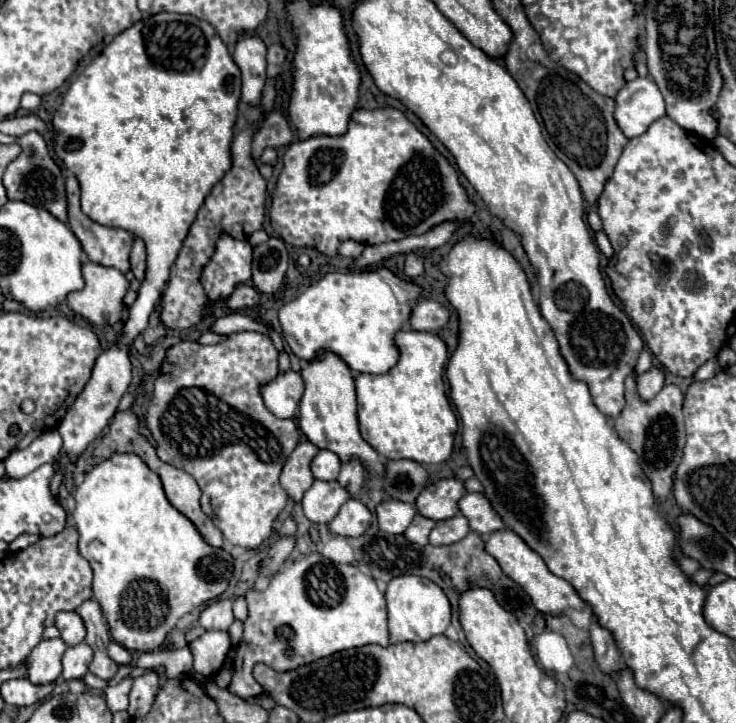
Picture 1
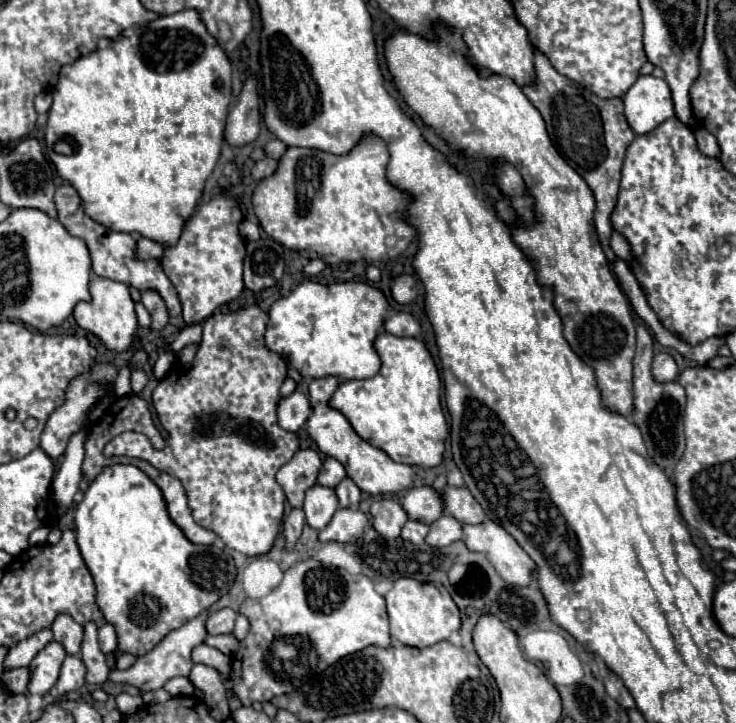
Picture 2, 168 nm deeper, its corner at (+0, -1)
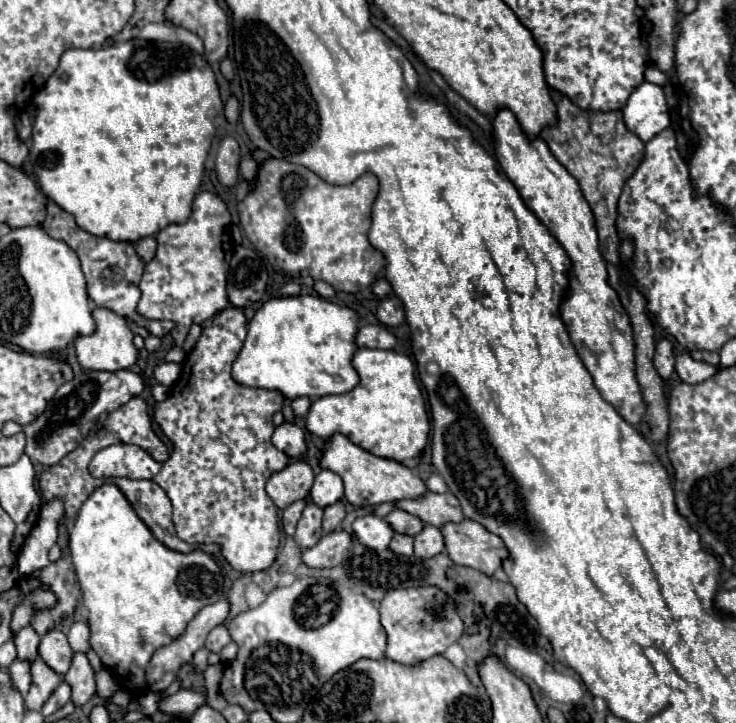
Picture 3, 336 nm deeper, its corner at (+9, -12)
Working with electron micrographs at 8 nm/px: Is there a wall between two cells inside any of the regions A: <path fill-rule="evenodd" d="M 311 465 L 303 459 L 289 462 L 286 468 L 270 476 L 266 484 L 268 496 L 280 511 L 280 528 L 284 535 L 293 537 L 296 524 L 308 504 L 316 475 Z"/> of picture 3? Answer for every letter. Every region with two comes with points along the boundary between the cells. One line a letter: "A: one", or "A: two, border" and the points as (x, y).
A: two, border (308, 497), (292, 501), (280, 512)

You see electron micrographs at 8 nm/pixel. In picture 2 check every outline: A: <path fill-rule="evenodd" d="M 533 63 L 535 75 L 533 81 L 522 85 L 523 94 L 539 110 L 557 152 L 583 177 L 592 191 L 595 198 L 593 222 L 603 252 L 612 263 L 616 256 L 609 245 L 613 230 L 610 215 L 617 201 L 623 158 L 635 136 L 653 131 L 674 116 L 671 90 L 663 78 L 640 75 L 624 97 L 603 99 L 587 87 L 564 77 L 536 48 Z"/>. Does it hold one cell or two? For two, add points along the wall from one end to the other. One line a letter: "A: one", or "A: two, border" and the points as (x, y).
A: two, border (622, 98), (623, 114), (635, 135)

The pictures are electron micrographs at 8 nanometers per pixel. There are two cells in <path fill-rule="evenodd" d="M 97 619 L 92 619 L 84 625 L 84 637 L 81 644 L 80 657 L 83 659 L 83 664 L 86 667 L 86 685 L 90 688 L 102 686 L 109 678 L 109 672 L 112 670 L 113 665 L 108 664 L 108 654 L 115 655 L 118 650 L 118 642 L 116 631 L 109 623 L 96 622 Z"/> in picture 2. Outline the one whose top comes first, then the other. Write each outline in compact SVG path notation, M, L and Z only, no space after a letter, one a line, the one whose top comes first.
M92 619L84 625L84 637L80 657L86 667L86 685L90 688L102 686L109 678L113 665L108 664L107 655L101 652L98 639L99 623Z
M105 622L99 624L98 639L102 653L106 655L117 653L118 642L116 631L112 625Z

